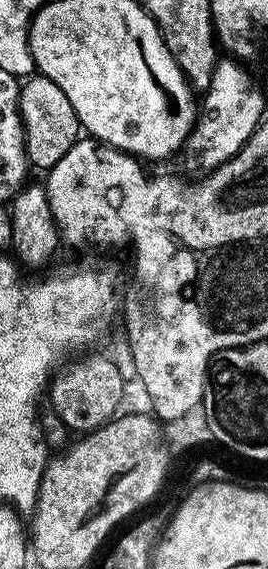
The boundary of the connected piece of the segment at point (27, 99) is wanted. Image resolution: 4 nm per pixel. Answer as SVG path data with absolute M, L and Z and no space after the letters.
M38 73L22 80L19 89L19 116L23 118L23 148L27 151L27 161L32 168L49 169L73 149L73 145L81 138L81 128L77 113L73 113L73 105L69 105L69 97L49 81L49 77Z

